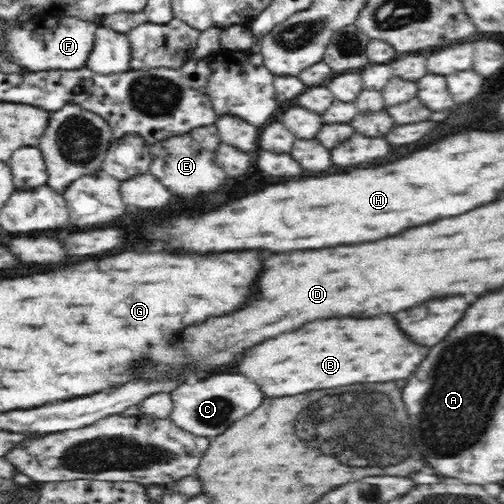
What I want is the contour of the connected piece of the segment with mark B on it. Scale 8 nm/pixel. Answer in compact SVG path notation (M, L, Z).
M392 316L354 320L314 320L302 328L276 336L250 348L236 364L236 372L252 378L266 398L294 396L310 390L328 390L356 382L392 382L408 378L424 356L416 344L408 344Z

